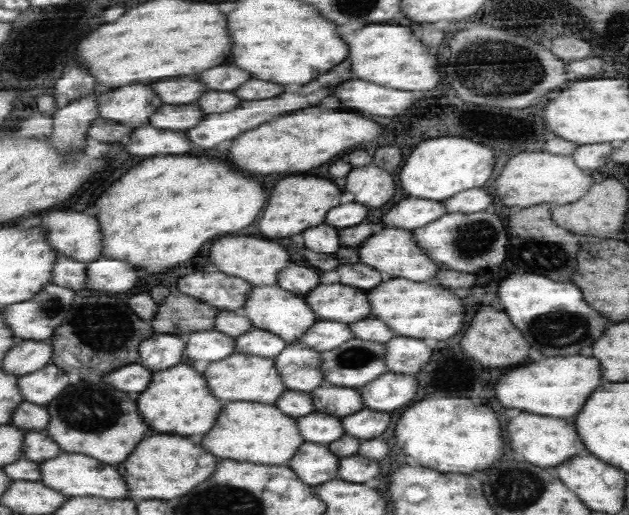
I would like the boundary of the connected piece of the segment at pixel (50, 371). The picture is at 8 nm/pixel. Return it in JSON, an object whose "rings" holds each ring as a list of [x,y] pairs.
{"rings":[[[53,363],[21,377],[21,391],[25,391],[25,399],[42,406],[52,402],[69,384],[67,373]]]}

